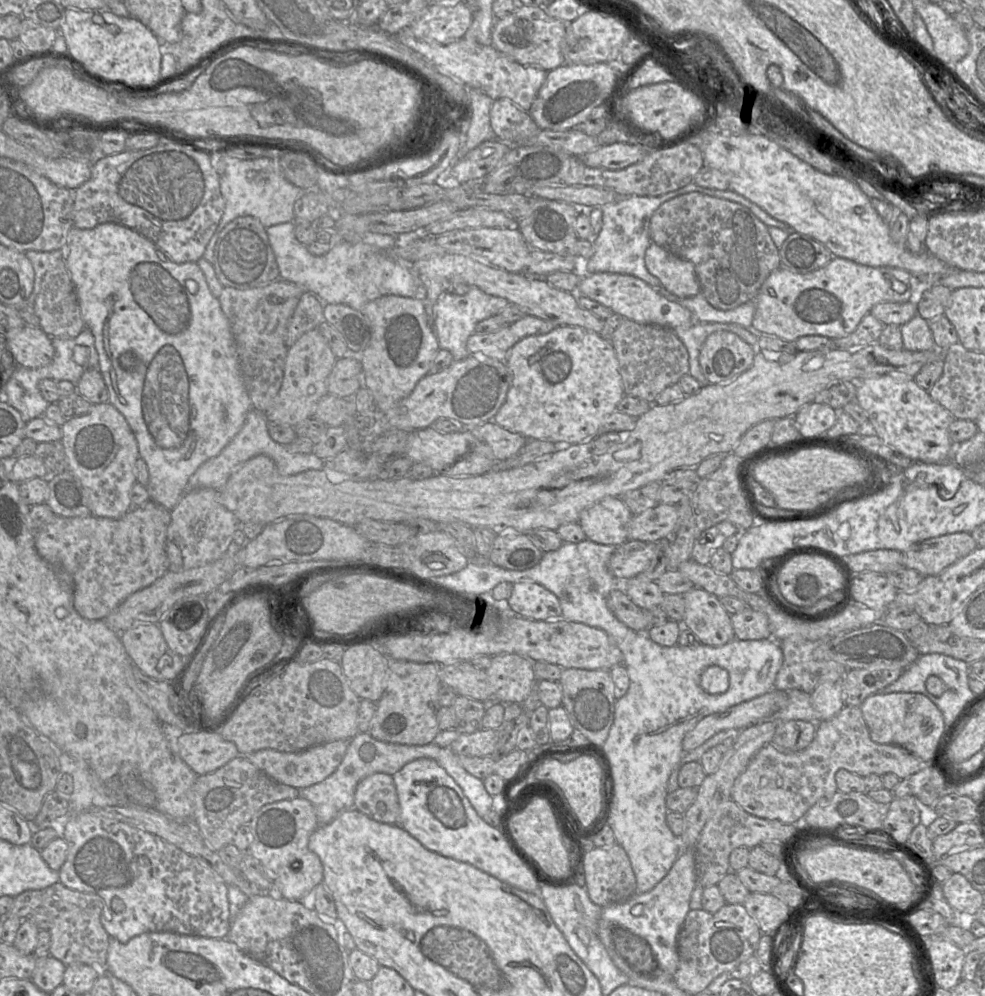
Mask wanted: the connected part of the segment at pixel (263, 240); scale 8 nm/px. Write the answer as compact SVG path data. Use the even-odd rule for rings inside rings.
M252 216L237 217L222 229L214 247L212 265L224 287L250 289L272 283L280 278L266 228Z

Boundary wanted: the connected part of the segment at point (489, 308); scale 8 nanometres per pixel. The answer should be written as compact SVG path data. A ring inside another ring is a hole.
M470 286L465 295L443 293L434 305L434 323L440 349L448 350L454 361L467 358L470 353L467 349L467 340L474 333L476 325L487 318L499 315L510 303L501 297L486 294L475 286Z

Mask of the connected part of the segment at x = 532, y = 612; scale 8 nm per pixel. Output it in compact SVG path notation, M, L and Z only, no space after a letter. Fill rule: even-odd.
M513 583L507 599L516 615L529 620L562 620L559 599L538 583Z

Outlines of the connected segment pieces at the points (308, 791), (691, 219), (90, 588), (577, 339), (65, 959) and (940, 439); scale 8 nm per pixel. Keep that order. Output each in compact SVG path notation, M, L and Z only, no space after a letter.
M359 732L348 744L345 756L335 770L324 781L299 790L300 797L308 800L314 807L319 826L329 824L341 812L354 808L354 794L358 783L375 773L394 775L407 763L420 759L430 758L435 760L454 779L462 789L479 816L484 816L492 811L493 797L487 792L483 780L468 773L460 764L458 756L449 747L441 747L434 743L426 745L403 745L379 741L368 732Z
M698 192L679 195L660 205L650 219L650 238L652 242L694 265L700 293L717 310L733 310L754 301L767 277L781 267L779 248L770 236L769 227L749 208Z
M151 499L143 506L128 511L120 519L94 515L56 516L35 531L35 548L47 563L61 567L71 576L76 611L85 619L103 620L131 594L153 584L170 569L166 554L166 536L170 523L170 511Z
M558 326L546 334L528 336L514 345L505 364L511 385L505 402L491 421L527 440L549 441L558 447L593 438L625 396L616 353L608 337L580 327Z
M57 882L42 891L42 903L48 916L50 917L51 927L49 933L50 956L60 960L66 966L70 964L86 964L98 968L101 972L106 971L106 962L110 936L101 924L101 913L103 910L103 899L95 894L79 892Z
M885 374L857 381L855 401L866 412L872 433L913 462L935 464L952 460L955 446L949 437L949 427L955 418L931 399L914 378L896 380Z

